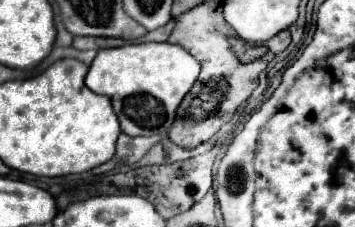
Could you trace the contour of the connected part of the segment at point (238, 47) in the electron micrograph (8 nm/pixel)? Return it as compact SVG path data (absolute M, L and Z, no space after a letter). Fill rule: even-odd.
M230 38L229 42L230 46L232 46L232 52L236 54L236 58L238 58L240 62L258 60L258 58L262 58L262 56L268 52L266 46L252 46L252 44L246 44L246 42L240 40L240 38Z

